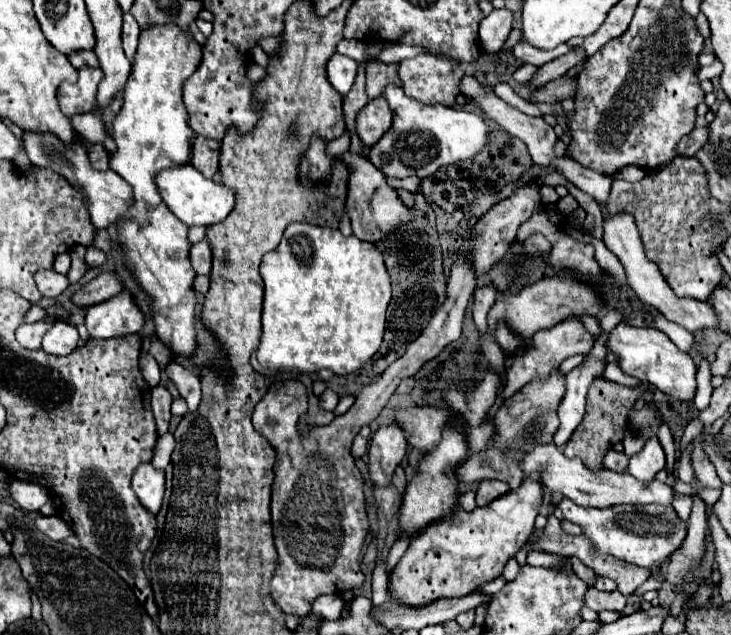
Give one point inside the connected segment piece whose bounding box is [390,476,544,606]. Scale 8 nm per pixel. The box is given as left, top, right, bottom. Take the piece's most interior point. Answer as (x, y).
(453, 557)

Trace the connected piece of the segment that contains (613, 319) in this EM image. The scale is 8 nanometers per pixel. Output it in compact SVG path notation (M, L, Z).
M606 312L602 318L600 318L600 324L602 324L602 332L612 332L612 328L618 324L618 322L626 322L626 318L620 314L620 312Z

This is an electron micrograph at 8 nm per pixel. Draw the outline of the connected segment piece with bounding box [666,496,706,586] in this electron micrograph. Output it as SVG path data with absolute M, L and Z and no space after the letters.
M694 498L692 514L688 520L688 536L678 552L674 552L666 566L666 582L680 586L684 582L684 576L690 572L690 568L702 560L704 556L704 534L706 534L706 504L698 498Z

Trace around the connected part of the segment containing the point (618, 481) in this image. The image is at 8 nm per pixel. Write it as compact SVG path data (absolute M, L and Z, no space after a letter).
M540 444L534 448L534 452L526 454L522 460L522 470L526 474L532 474L536 470L542 472L542 482L552 492L560 492L564 498L572 500L580 506L592 506L592 508L606 508L606 506L618 506L618 504L672 504L674 492L664 482L638 482L628 472L614 472L614 470L588 470L578 458L566 458L562 450L554 444Z

